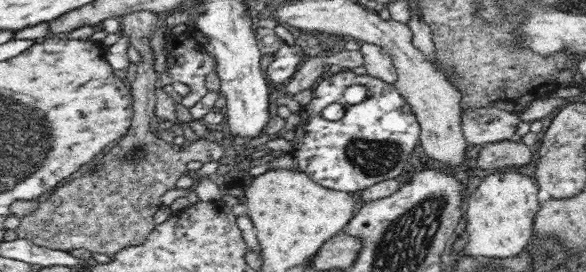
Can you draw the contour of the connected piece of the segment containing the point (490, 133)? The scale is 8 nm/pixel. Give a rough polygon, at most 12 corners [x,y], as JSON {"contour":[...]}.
{"contour":[[487,107],[462,108],[470,146],[516,139],[522,121]]}

